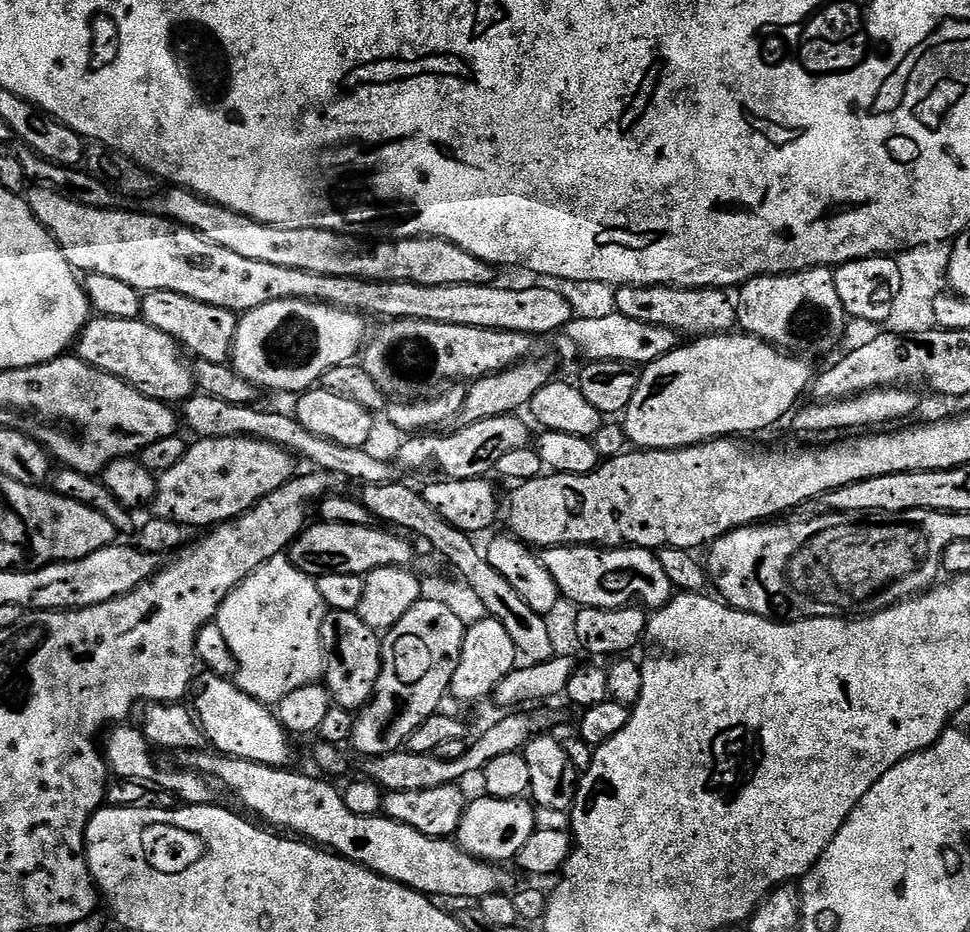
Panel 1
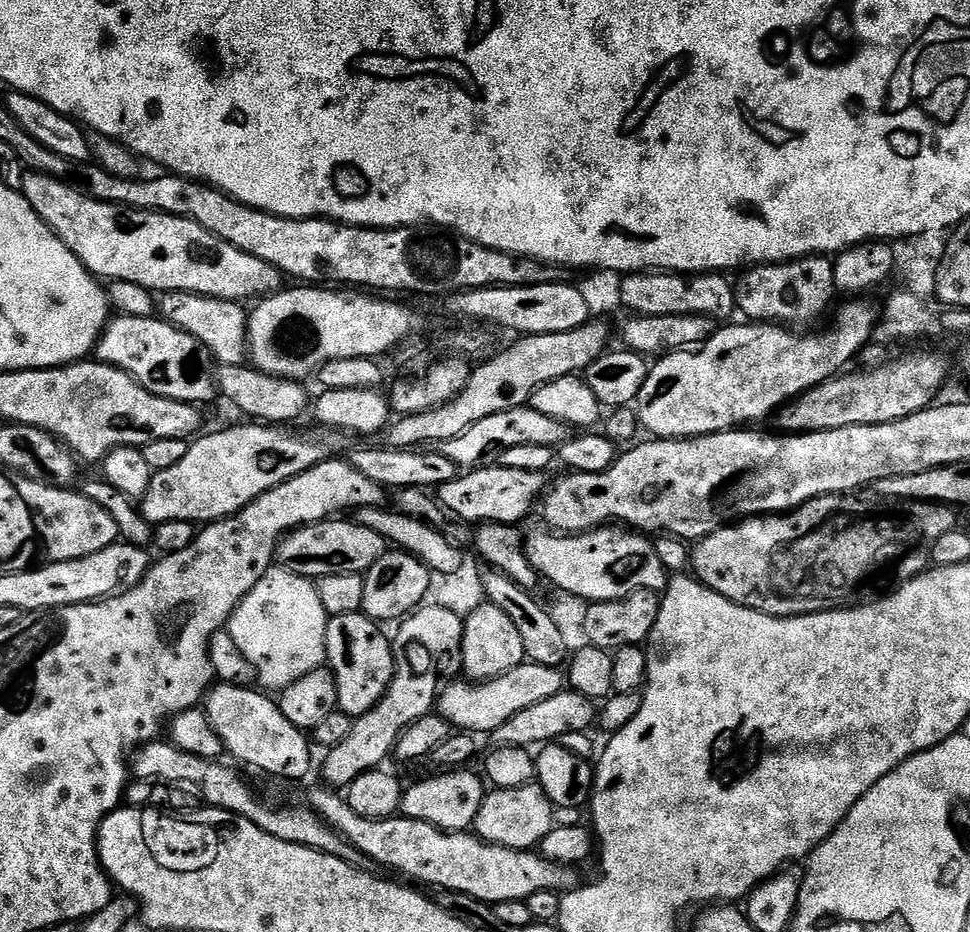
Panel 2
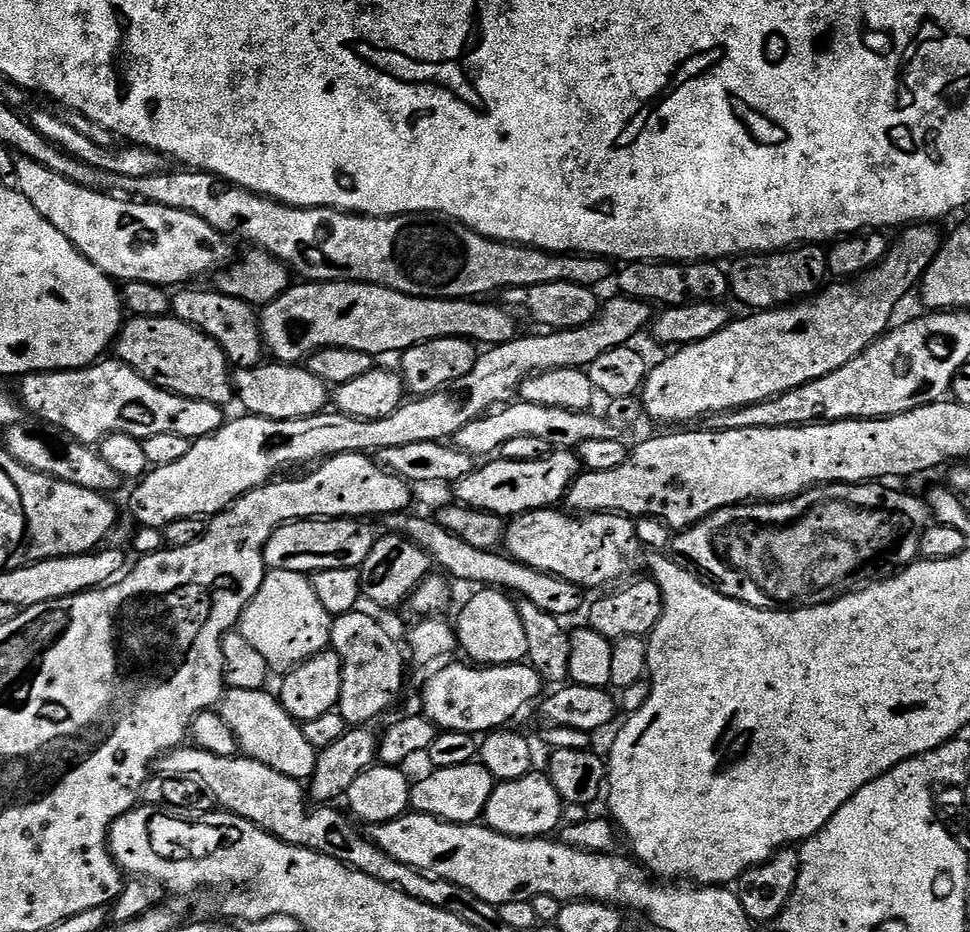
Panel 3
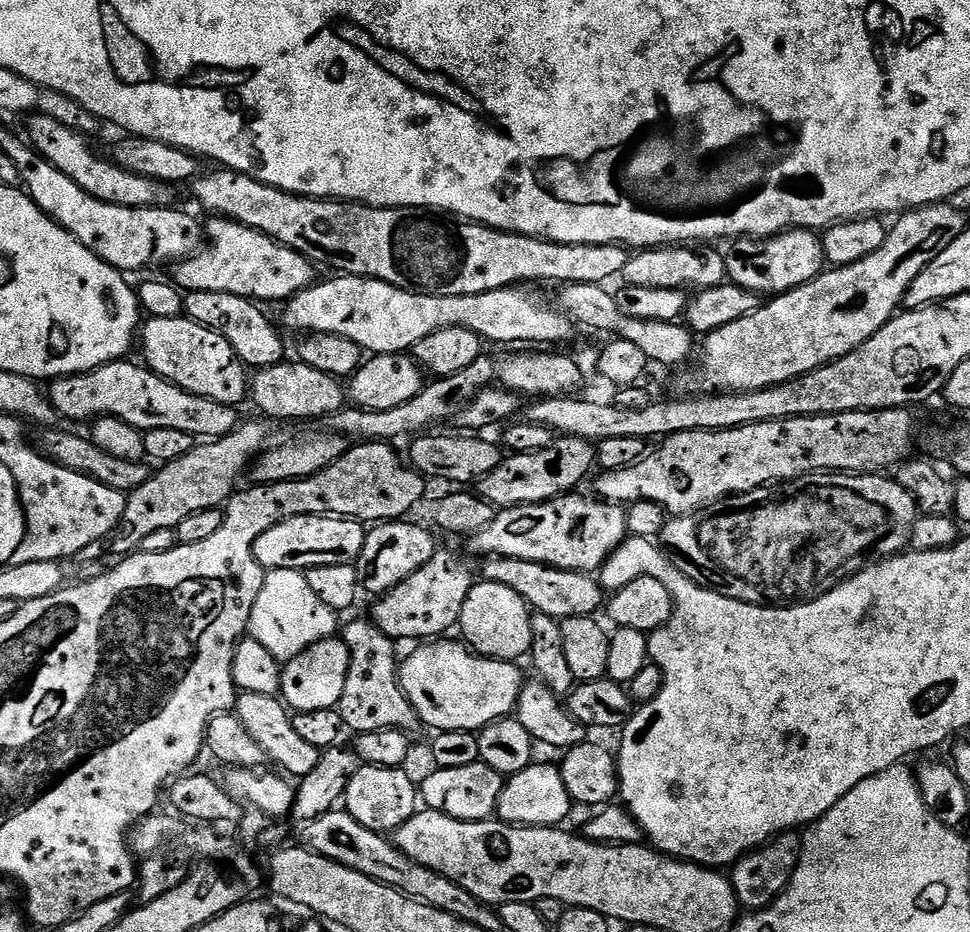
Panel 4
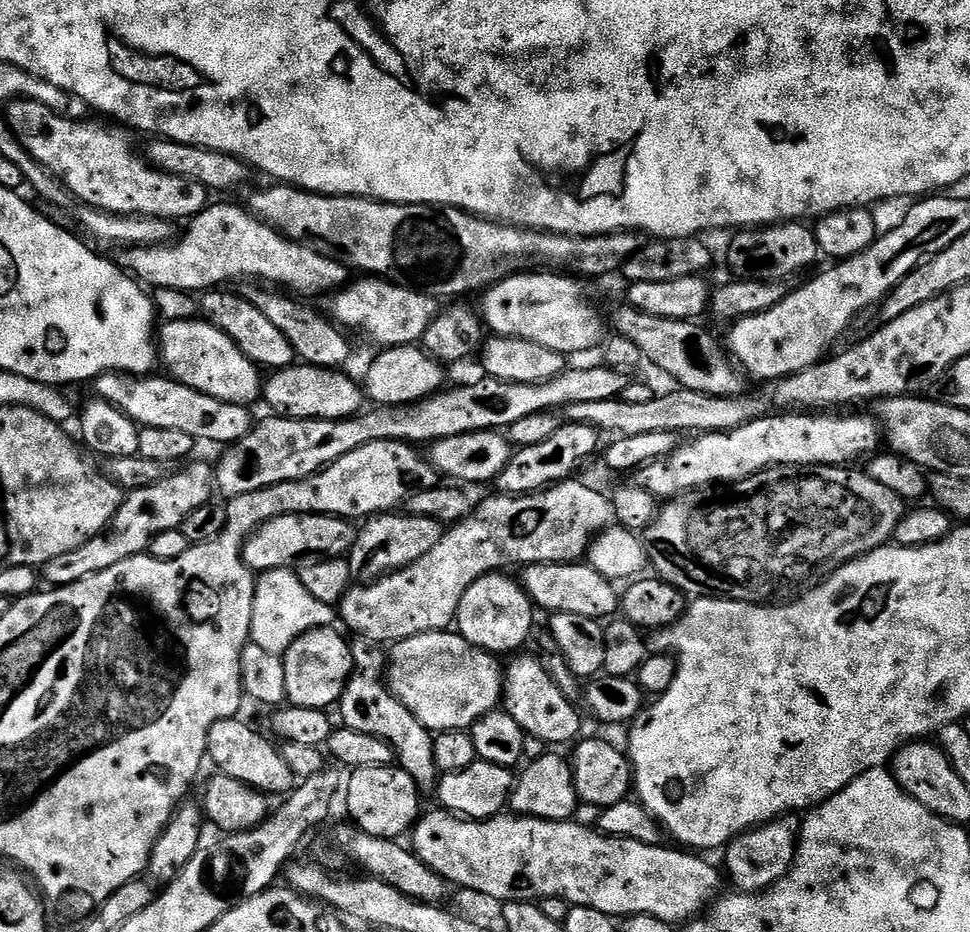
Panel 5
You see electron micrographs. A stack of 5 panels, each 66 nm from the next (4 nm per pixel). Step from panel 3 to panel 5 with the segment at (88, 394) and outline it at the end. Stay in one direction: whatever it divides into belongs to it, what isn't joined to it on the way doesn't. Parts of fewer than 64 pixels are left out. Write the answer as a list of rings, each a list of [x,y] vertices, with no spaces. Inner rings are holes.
[[[106,372],[94,381],[95,395],[101,400],[109,400],[118,410],[122,410],[137,425],[149,428],[158,426],[162,430],[183,430],[197,442],[209,440],[212,444],[227,446],[241,440],[254,427],[252,412],[230,402],[218,402],[198,390],[167,375],[149,374],[139,378],[122,372]]]

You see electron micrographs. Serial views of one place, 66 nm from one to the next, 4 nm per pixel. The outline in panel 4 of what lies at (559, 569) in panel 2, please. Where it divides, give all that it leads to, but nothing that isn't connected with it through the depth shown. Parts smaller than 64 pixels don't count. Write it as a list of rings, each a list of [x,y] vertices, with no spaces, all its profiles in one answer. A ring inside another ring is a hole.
[[[565,494],[553,500],[543,500],[541,504],[519,504],[513,508],[499,509],[490,523],[471,537],[473,550],[480,555],[480,558],[505,556],[548,564],[551,568],[561,568],[571,572],[599,573],[609,554],[616,551],[629,535],[628,514],[621,505],[599,498],[587,500],[584,496],[576,495],[580,494]]]

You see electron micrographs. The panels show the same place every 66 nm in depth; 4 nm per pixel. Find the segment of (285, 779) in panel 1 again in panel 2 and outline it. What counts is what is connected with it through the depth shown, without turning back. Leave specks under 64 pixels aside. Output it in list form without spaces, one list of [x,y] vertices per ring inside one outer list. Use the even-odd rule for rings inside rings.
[[[319,787],[309,794],[307,807],[322,817],[349,844],[353,844],[365,861],[373,860],[420,884],[433,884],[436,890],[445,892],[461,892],[493,906],[511,900],[527,901],[530,894],[560,894],[577,887],[575,867],[546,860],[535,851],[494,846],[475,834],[444,832],[426,822],[409,820],[400,814],[386,820],[367,820],[354,814],[343,795],[327,787]]]

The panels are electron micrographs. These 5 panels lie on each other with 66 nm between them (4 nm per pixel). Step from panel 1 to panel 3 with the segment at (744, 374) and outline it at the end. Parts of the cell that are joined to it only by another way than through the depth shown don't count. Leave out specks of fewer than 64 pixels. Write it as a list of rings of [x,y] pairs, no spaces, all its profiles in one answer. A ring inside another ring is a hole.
[[[931,223],[914,224],[905,227],[897,240],[891,241],[886,258],[863,276],[853,276],[843,282],[832,282],[820,289],[814,296],[771,310],[756,310],[745,320],[733,319],[718,334],[697,344],[683,345],[673,356],[668,356],[660,365],[648,373],[642,389],[644,414],[650,421],[661,420],[668,426],[684,426],[687,420],[705,418],[733,408],[745,408],[758,402],[766,402],[775,396],[786,394],[806,382],[814,382],[838,366],[846,366],[858,354],[865,352],[875,340],[889,331],[889,322],[894,306],[902,297],[911,293],[924,277],[924,271],[932,264],[932,258],[940,251],[942,235],[939,227]]]

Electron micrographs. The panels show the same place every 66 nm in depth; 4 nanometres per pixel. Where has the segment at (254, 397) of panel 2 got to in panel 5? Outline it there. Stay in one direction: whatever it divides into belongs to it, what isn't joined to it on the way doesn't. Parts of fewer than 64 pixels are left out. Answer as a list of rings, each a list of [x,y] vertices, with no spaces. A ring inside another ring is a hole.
[[[297,362],[291,368],[275,369],[264,381],[263,403],[268,403],[277,416],[303,420],[348,420],[365,407],[366,393],[346,373],[335,368],[316,368],[303,362]]]

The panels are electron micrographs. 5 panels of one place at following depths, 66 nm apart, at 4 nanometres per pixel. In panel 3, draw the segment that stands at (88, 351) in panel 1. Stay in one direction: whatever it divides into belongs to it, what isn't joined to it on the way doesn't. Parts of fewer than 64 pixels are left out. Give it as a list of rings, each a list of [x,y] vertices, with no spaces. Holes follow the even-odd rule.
[[[169,314],[158,318],[132,316],[120,330],[114,345],[120,363],[129,364],[139,376],[154,386],[186,398],[221,406],[233,403],[232,373],[222,346],[202,330]]]

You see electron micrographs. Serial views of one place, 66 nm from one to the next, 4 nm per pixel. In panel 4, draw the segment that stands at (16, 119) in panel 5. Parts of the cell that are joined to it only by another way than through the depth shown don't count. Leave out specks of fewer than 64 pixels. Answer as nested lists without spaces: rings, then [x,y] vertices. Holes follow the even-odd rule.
[[[32,114],[27,117],[27,139],[33,148],[48,160],[62,174],[66,174],[86,194],[98,198],[107,204],[117,204],[127,208],[166,208],[173,203],[173,189],[166,184],[159,184],[156,180],[135,176],[121,170],[111,159],[99,160],[92,153],[88,140],[80,132],[67,128],[60,120],[55,120],[52,114]]]

